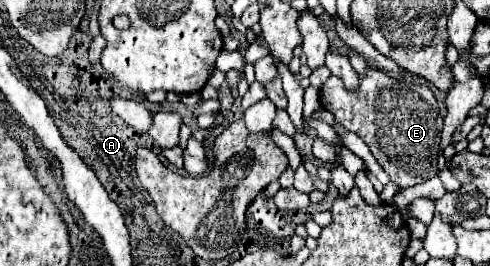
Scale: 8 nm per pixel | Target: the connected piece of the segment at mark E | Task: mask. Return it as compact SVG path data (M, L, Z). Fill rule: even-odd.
M366 67L366 73L358 75L358 79L358 89L350 91L344 87L342 79L330 77L320 89L320 105L334 115L336 123L354 131L370 147L392 183L412 187L440 175L446 179L448 191L458 191L460 183L450 171L438 173L438 145L444 117L430 87L404 77L390 77L374 67ZM410 163L414 163L414 167L408 167Z

